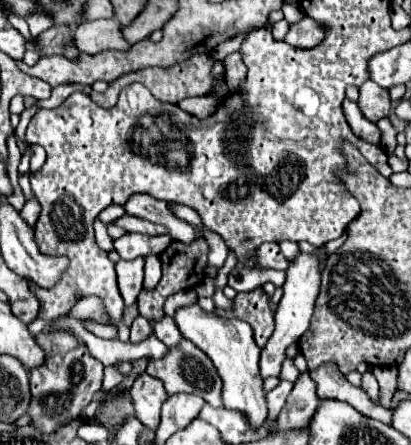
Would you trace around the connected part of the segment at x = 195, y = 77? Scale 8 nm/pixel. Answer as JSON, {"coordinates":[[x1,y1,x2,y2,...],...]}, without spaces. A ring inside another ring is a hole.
{"coordinates":[[191,55,189,59,177,63,177,65,171,65,171,67,147,67,147,69,139,69,139,71,133,71,133,73,127,73,119,79,115,79,113,83,108,86,108,89,104,93,98,93,96,91,91,95,92,100,95,101,99,106,110,109,115,105,115,99,119,97,119,91,123,87,127,87,129,83,141,83,145,85,151,95,163,103,179,103,187,97,203,97,203,95,209,95,215,87,215,79,211,75,211,57,209,55],[100,103,103,103,100,105]]}

